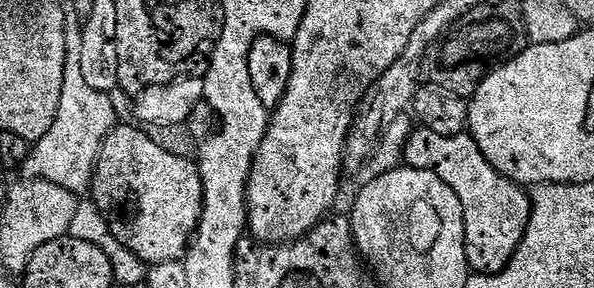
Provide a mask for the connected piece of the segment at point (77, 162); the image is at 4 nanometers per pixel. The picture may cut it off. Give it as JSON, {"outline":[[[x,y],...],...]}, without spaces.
{"outline":[[[72,16],[67,19],[64,85],[61,89],[56,120],[44,137],[29,149],[31,152],[24,162],[23,174],[25,179],[48,181],[70,191],[75,196],[82,196],[82,193],[91,189],[99,152],[107,136],[120,120],[110,98],[112,96],[85,83],[81,67],[82,27],[83,23],[77,17]]]}

